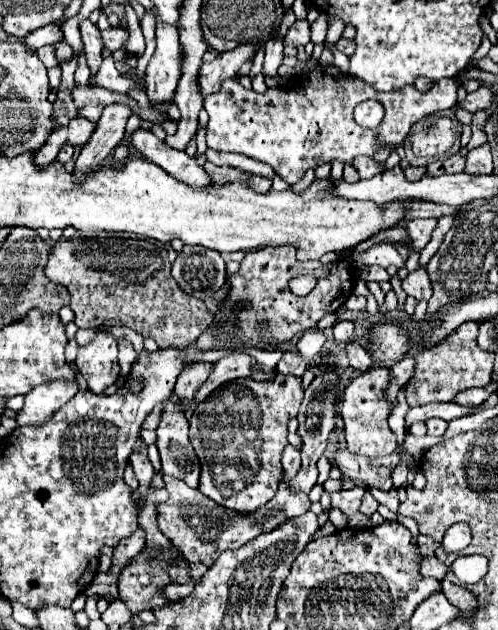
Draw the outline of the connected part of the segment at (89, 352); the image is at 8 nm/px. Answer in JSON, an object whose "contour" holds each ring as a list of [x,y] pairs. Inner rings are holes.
{"contour":[[[97,328],[93,342],[79,348],[75,362],[89,390],[93,394],[103,394],[119,376],[117,340],[105,328]]]}

